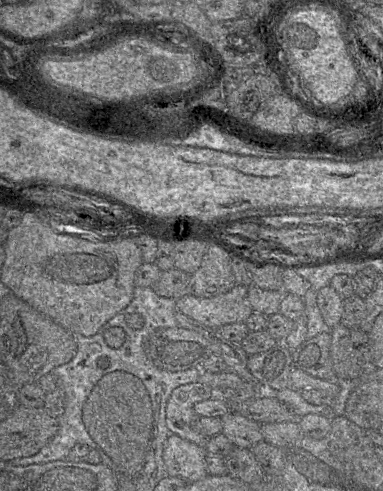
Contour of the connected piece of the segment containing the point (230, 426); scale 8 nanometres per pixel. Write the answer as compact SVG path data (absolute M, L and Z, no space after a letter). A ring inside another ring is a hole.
M229 412L221 417L222 434L224 434L235 448L250 449L263 441L261 424L242 415Z

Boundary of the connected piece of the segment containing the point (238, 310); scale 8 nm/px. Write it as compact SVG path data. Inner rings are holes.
M236 284L226 293L213 297L197 297L193 294L176 299L177 311L207 328L217 330L226 324L243 323L253 310L247 303L248 286Z

